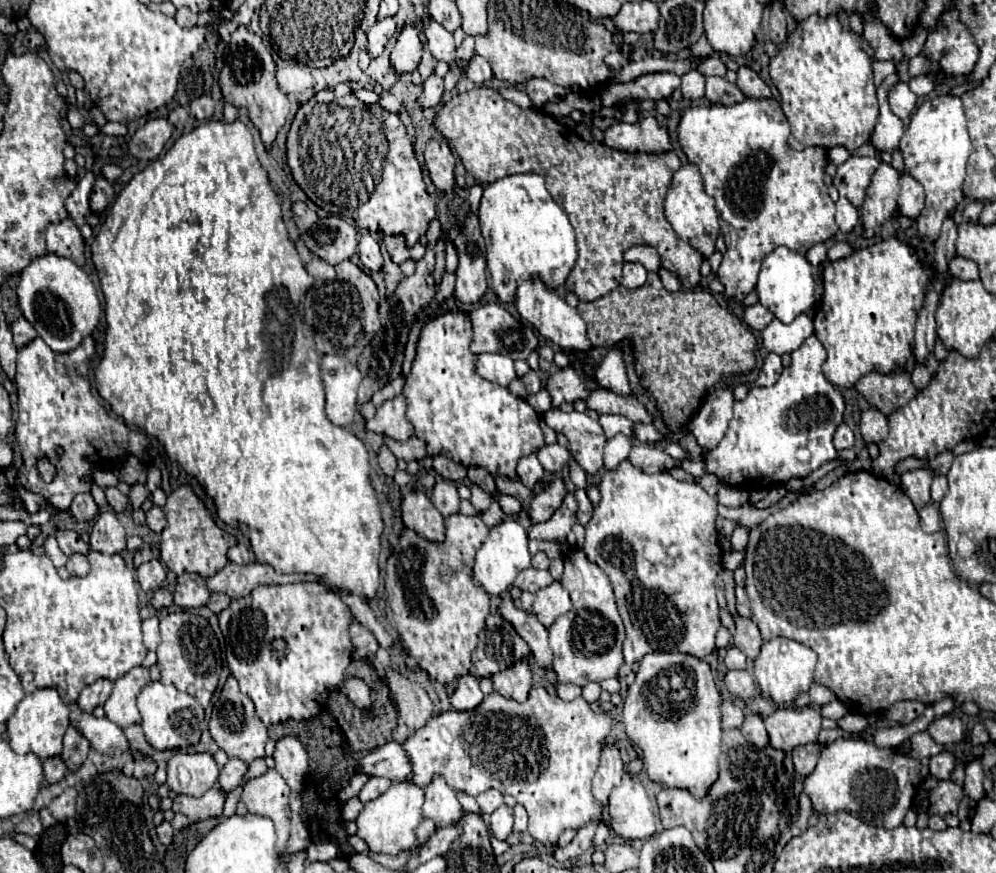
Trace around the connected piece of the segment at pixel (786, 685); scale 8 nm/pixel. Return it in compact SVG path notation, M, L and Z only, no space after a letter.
M776 637L766 641L762 645L760 655L754 659L754 677L760 685L762 695L772 697L772 701L782 705L782 703L792 703L800 693L808 691L814 667L816 667L816 653L810 647L786 637Z

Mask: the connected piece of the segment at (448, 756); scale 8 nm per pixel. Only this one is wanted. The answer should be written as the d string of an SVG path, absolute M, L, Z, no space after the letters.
M534 687L524 703L516 703L498 697L498 693L490 693L482 705L478 705L478 709L472 709L470 713L446 711L436 715L406 739L402 749L408 753L412 765L408 783L426 787L434 775L444 775L450 787L472 797L486 789L498 789L502 795L512 795L520 805L526 807L530 817L528 833L536 841L544 845L556 845L564 829L580 829L602 813L590 789L610 727L612 719L606 713L592 711L582 697L576 697L574 701L562 701L558 695L550 695L544 687Z

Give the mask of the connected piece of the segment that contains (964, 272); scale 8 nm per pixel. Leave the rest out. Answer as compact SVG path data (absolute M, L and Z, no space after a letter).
M954 257L948 263L948 275L956 279L978 279L978 265L964 257Z

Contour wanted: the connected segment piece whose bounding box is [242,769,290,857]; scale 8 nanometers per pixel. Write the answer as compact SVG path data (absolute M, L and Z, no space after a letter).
M268 769L266 775L256 777L244 785L242 801L248 811L260 817L272 819L276 827L276 853L284 857L288 839L290 839L290 807L288 807L290 787L274 769Z

